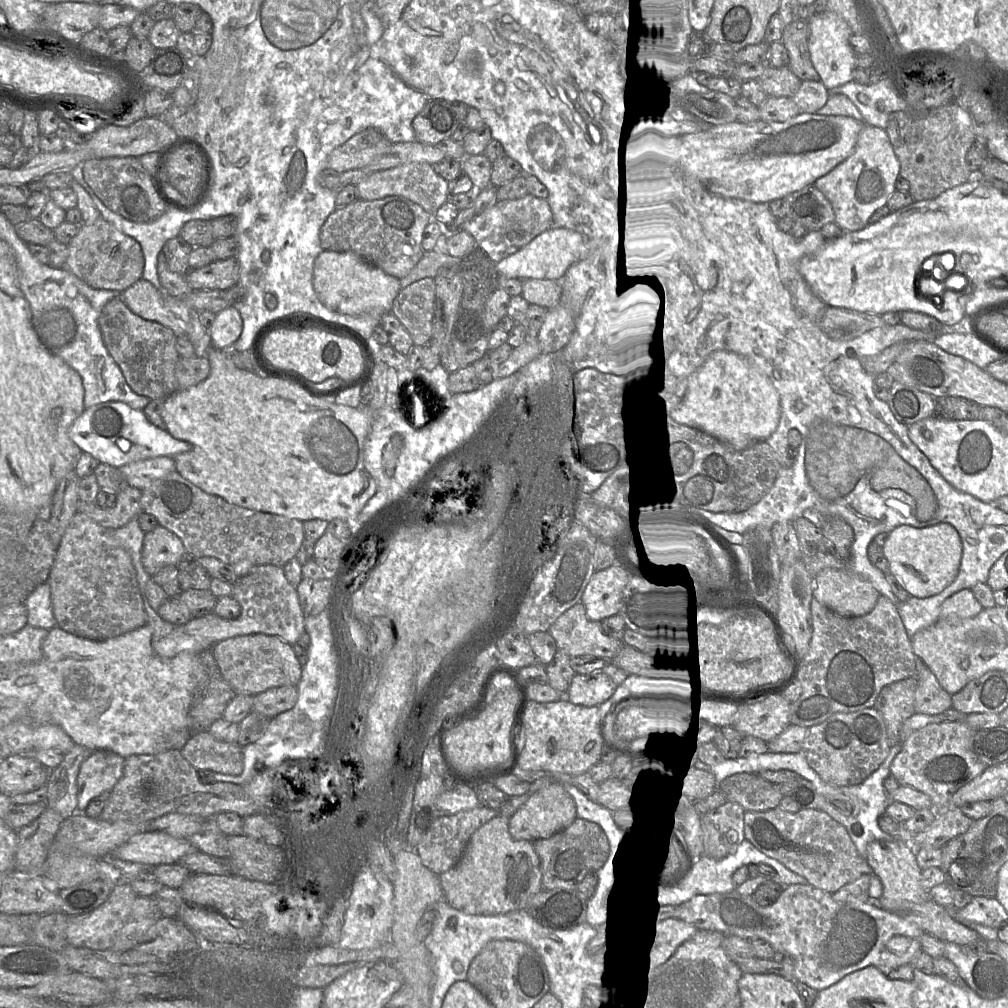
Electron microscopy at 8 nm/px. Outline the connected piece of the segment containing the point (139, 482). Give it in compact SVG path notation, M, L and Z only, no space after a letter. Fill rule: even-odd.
M158 456L126 464L119 467L129 485L143 490L154 481L176 471L173 457Z

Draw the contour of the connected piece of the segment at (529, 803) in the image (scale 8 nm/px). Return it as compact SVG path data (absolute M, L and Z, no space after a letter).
M547 782L509 818L509 832L516 840L534 841L548 838L568 827L576 818L576 805L571 795L558 782Z

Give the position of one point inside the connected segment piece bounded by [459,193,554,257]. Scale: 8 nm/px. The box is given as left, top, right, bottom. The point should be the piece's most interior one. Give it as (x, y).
(508, 225)

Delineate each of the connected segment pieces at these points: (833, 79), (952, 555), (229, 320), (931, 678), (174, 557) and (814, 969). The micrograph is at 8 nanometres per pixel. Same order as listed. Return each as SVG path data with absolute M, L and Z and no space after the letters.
M823 12L813 16L808 21L808 27L810 58L820 81L828 90L853 81L852 73L857 67L857 54L849 42L853 32L848 23L835 12Z
M948 523L924 528L900 525L889 533L883 553L891 573L910 596L927 598L939 594L956 578L962 558L962 542L957 530Z
M230 306L216 314L209 335L211 346L219 350L230 350L243 330L243 320L239 311Z
M917 657L916 662L915 676L918 685L915 692L915 712L932 715L952 707L952 695L939 684L934 673L921 659Z
M159 524L144 535L142 564L151 576L164 566L177 565L185 554L181 539Z
M811 884L785 886L780 897L770 906L761 906L752 896L733 890L724 894L697 895L674 909L675 919L698 930L767 941L775 952L785 952L793 958L792 979L818 992L868 966L888 975L900 965L913 965L915 957L923 952L920 936L926 933L916 923L882 909L877 901L836 902L831 893Z

